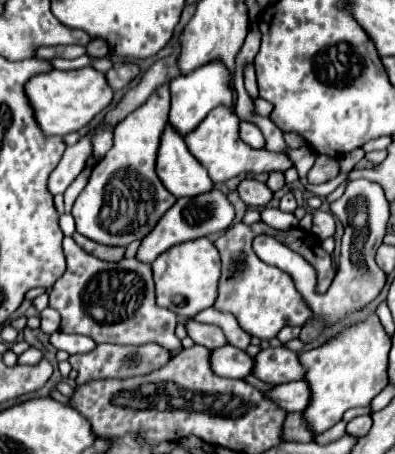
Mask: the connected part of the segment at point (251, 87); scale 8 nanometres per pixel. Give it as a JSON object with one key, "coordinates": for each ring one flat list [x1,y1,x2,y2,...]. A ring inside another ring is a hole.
{"coordinates":[[247,66,245,68,245,88,247,88,247,92,249,92,249,96,251,98,257,98,257,80,255,80,255,70,253,70,253,66]]}

